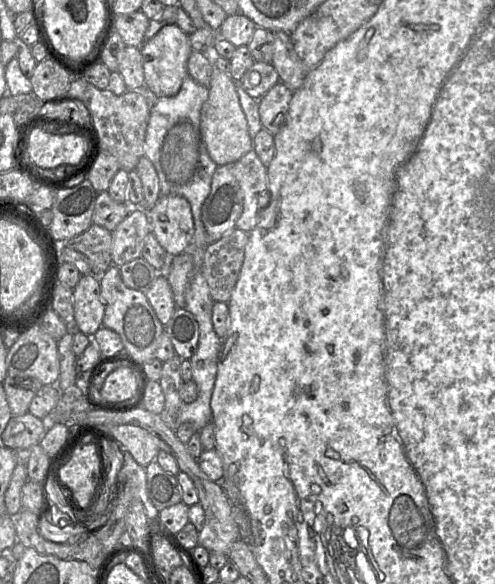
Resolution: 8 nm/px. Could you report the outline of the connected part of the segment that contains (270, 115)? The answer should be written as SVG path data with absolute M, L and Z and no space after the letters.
M279 81L259 99L259 114L262 127L277 135L288 121L288 112L293 92Z

